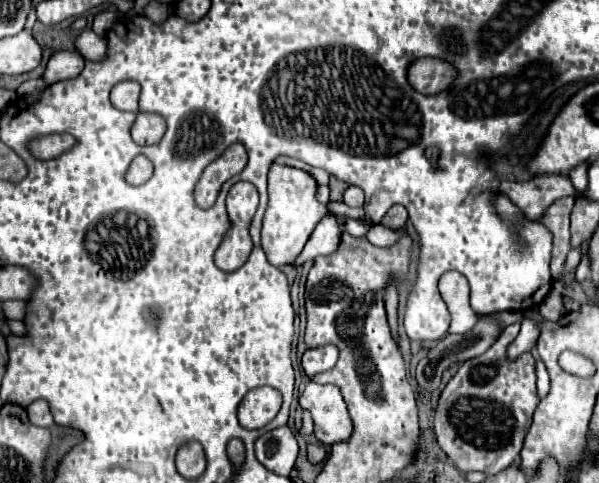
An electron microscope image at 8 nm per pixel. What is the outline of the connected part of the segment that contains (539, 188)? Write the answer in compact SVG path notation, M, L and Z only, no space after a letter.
M543 174L527 182L503 180L501 192L507 194L527 214L529 220L537 220L553 200L577 194L567 174Z

